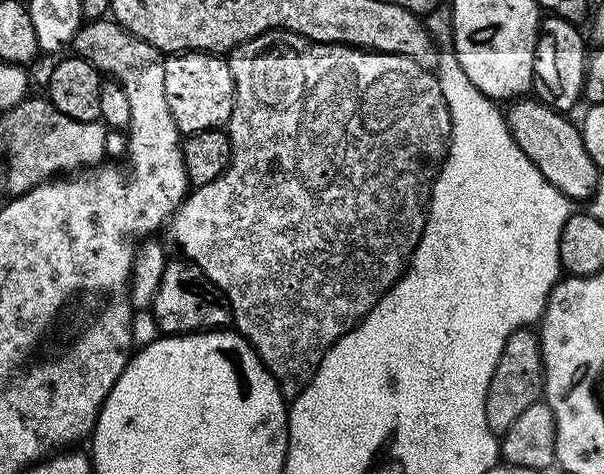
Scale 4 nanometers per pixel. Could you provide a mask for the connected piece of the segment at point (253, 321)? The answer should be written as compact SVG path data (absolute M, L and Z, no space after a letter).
M270 29L245 43L236 45L226 58L235 80L235 102L225 126L231 141L231 162L213 183L192 188L178 209L171 214L165 234L227 297L231 320L237 332L247 340L279 384L284 398L294 399L313 379L321 359L343 336L362 321L364 315L381 300L407 268L423 234L431 204L431 189L439 175L447 148L451 146L451 112L445 103L438 76L409 55L375 53L353 45L330 45L311 41L288 29Z

